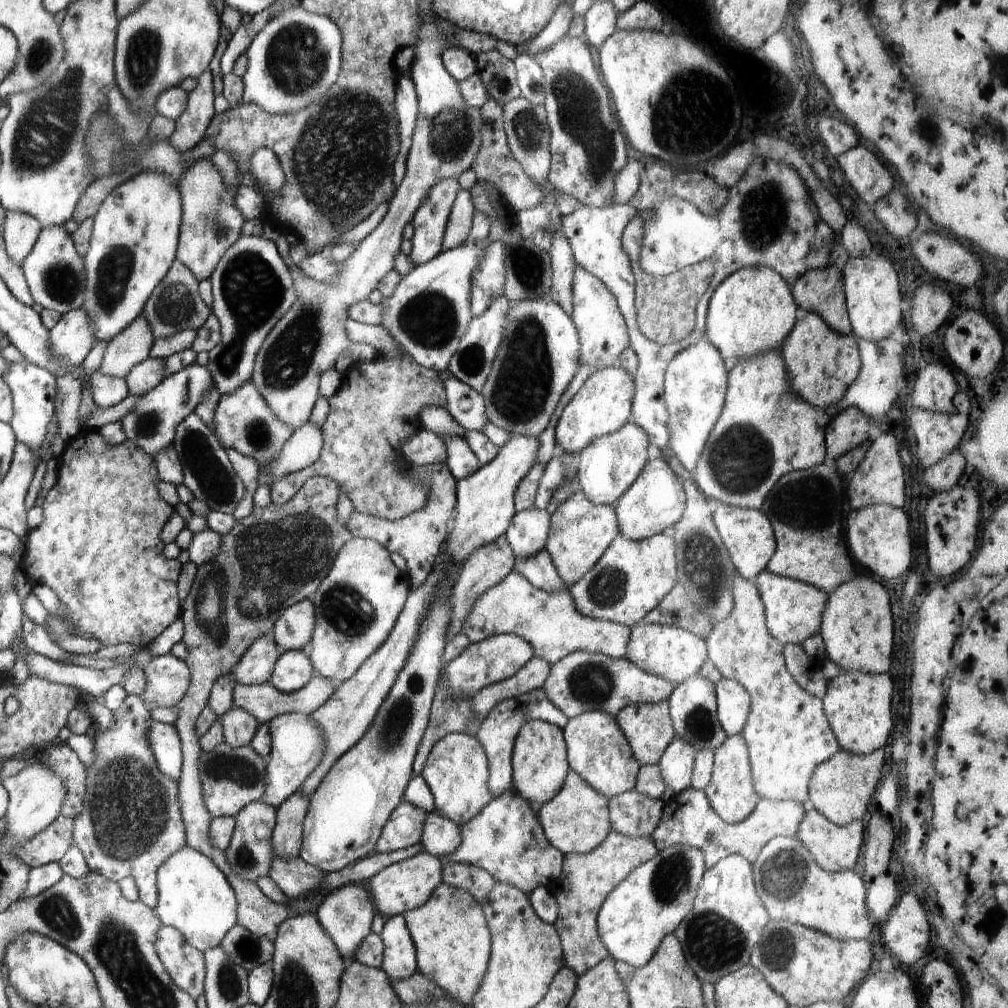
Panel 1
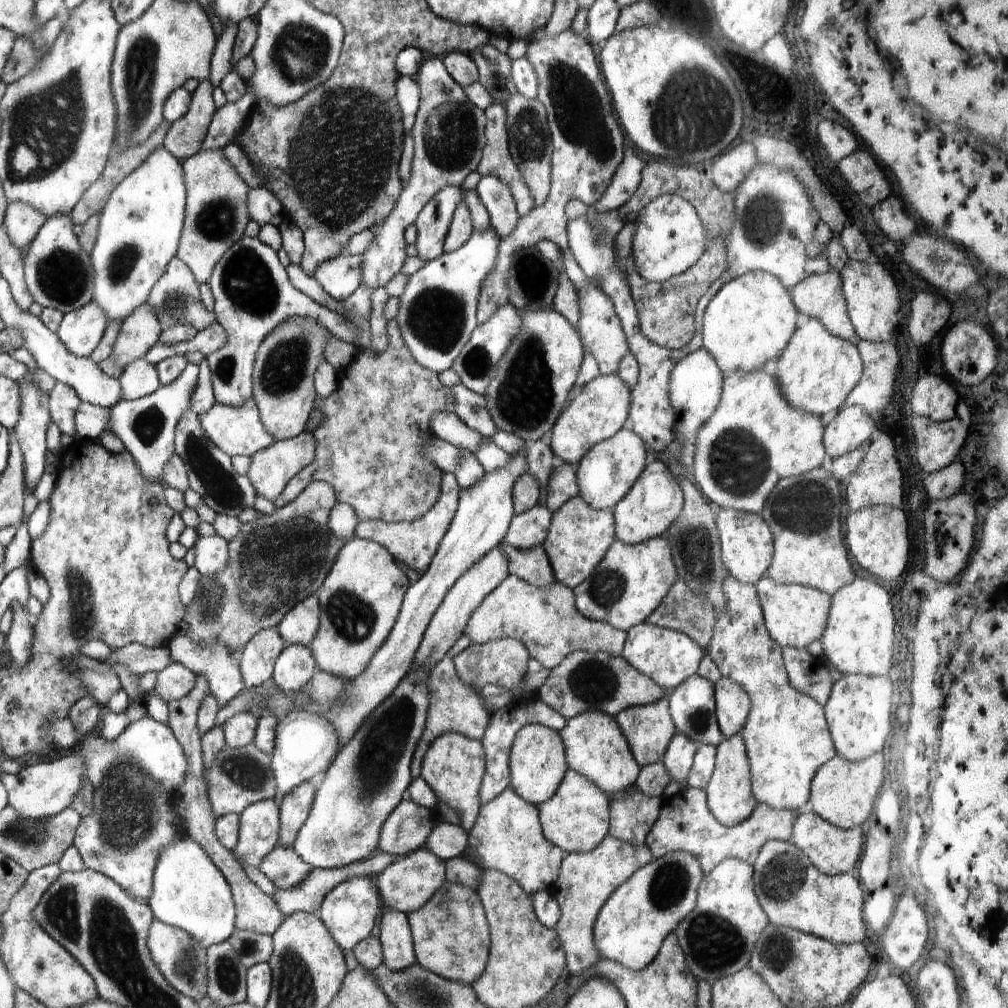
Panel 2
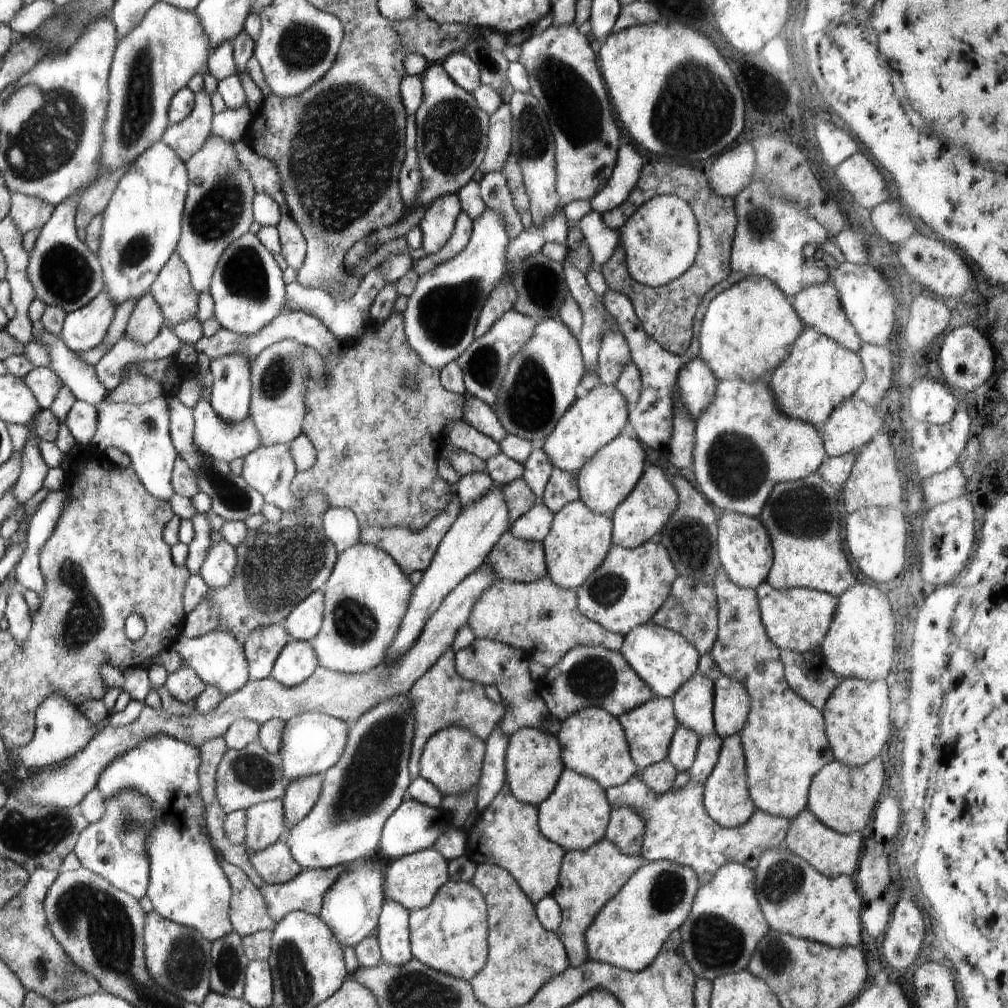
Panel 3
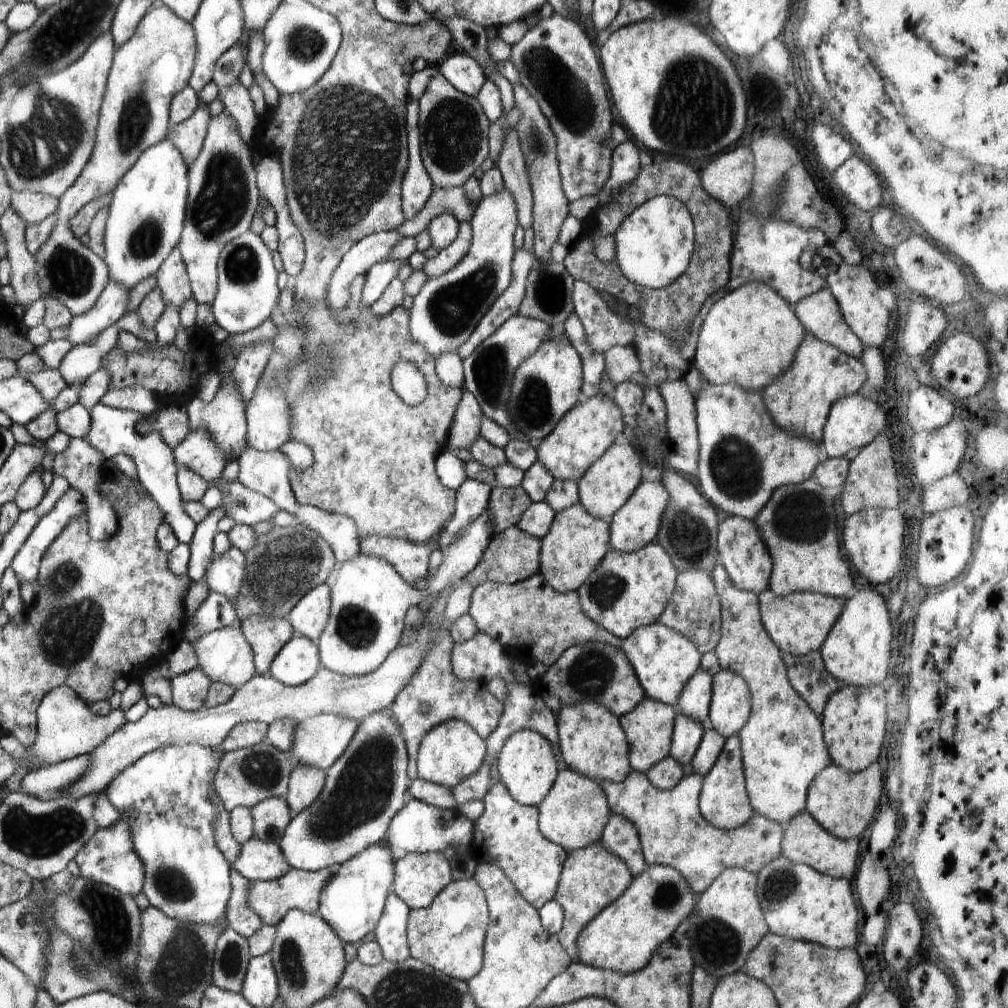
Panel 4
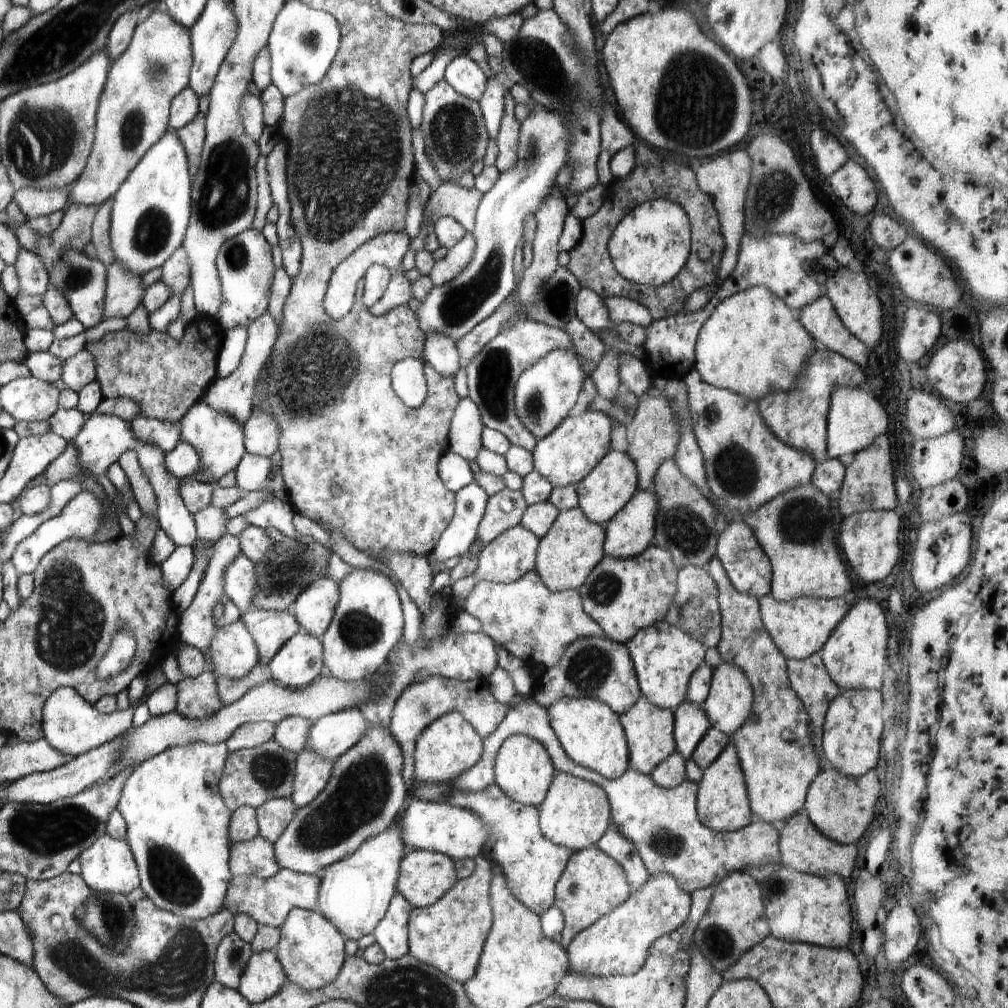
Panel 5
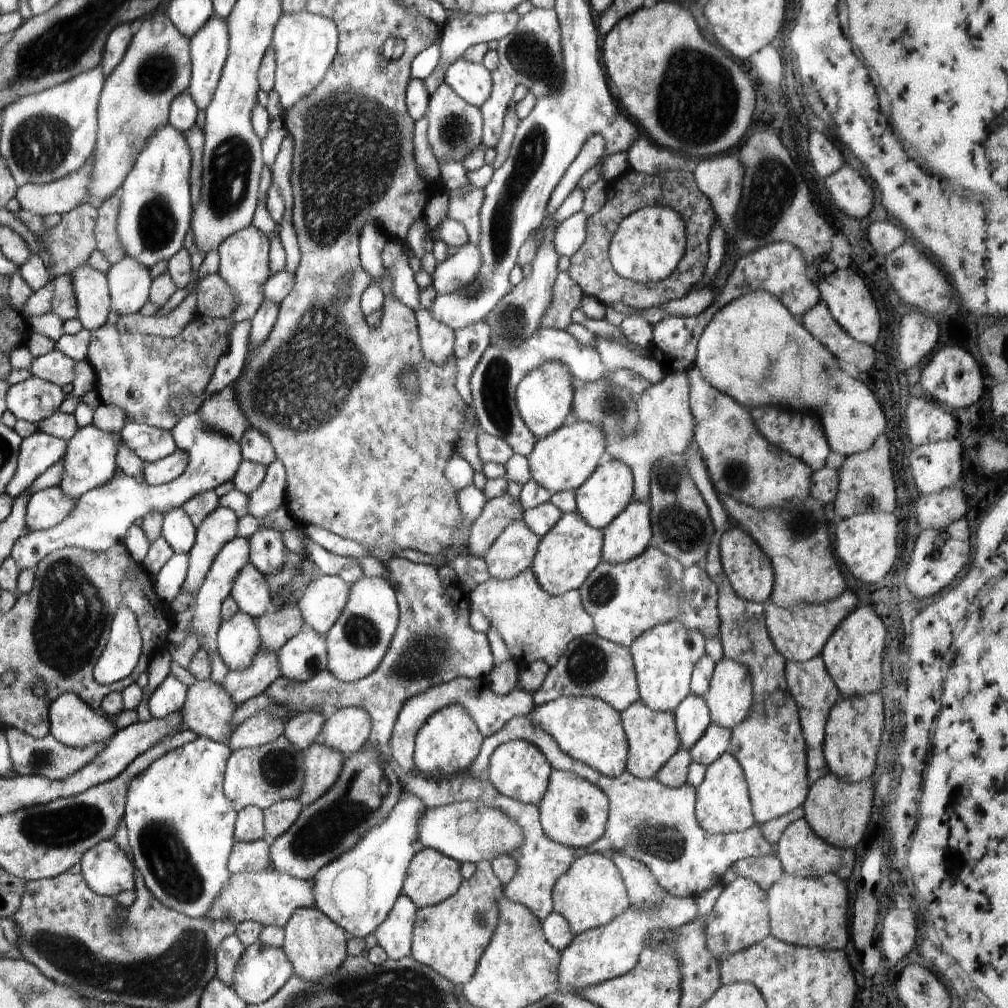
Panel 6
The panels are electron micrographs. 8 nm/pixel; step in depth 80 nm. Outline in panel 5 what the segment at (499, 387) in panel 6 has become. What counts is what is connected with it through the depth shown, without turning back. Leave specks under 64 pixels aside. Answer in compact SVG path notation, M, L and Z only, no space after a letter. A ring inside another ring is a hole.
M531 319L521 321L510 330L498 333L467 366L468 397L477 404L483 426L501 432L511 445L523 448L528 452L534 450L538 440L516 416L515 384L523 371L556 349L574 351L585 376L590 377L594 372L596 365L591 365L589 360L577 354L572 339L565 329L549 327Z

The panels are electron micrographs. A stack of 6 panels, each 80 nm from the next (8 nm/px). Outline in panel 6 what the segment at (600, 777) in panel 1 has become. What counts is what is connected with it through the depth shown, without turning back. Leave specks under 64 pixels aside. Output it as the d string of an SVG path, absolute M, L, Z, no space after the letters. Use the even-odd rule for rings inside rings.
M561 696L553 701L534 705L528 716L535 727L550 734L562 752L574 760L607 777L617 777L626 771L629 744L621 723L621 713L600 697Z

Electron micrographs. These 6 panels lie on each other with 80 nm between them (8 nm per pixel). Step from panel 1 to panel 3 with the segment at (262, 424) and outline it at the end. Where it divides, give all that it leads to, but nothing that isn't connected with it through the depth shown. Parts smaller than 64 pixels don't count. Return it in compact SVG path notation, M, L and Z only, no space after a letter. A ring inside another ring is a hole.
M210 370L203 373L199 379L199 384L202 386L202 392L200 392L200 398L198 398L196 406L191 411L195 420L193 445L203 455L212 458L214 461L224 461L229 464L235 458L244 458L248 453L262 446L258 431L249 416L241 423L225 423L213 410L211 393L214 385L214 376Z

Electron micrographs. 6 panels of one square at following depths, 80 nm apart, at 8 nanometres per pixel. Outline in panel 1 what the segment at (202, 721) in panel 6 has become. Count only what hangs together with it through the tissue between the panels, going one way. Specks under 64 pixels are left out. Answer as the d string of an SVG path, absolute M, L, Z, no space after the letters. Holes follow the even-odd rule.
M170 653L152 659L143 671L147 682L141 697L150 712L158 706L176 706L190 686L189 666Z

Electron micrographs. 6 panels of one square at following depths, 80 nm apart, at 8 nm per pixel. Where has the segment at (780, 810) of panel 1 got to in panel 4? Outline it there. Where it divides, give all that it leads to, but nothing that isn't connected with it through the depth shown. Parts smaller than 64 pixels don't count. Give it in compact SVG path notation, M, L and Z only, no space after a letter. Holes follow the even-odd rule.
M634 770L622 782L602 781L599 784L606 793L612 814L617 814L634 825L647 866L666 865L676 869L696 894L704 892L724 869L739 868L757 875L764 866L781 855L785 831L783 823L754 814L745 825L729 831L712 826L702 816L699 807L703 776L698 774L683 777L672 790L660 790L649 781L646 773Z

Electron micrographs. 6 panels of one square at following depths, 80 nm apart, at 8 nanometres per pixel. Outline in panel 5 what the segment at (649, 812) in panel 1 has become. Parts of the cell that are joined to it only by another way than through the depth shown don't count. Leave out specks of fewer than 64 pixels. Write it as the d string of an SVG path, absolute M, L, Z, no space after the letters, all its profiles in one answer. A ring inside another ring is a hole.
M612 824L598 840L596 846L620 864L632 893L639 891L644 886L649 874L641 856L635 850L634 845L618 833Z

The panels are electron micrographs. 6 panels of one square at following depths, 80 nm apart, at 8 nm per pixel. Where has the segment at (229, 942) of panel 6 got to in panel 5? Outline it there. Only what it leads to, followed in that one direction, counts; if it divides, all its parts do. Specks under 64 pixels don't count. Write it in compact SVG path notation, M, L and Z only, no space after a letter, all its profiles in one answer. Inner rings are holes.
M236 931L227 934L215 952L215 980L237 990L251 953L251 944L243 941Z

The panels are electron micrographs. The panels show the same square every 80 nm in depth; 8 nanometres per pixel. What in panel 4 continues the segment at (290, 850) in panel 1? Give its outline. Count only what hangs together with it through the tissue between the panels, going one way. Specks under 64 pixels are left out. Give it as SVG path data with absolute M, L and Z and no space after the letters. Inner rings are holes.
M306 763L294 767L284 797L293 816L308 808L318 798L324 788L326 775L324 769Z

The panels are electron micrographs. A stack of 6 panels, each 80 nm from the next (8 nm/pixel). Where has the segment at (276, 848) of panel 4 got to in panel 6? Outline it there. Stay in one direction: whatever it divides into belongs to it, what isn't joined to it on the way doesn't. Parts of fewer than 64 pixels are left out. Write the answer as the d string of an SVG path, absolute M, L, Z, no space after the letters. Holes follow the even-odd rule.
M268 838L254 842L235 840L227 862L227 867L231 874L244 871L257 873L271 869L269 842Z

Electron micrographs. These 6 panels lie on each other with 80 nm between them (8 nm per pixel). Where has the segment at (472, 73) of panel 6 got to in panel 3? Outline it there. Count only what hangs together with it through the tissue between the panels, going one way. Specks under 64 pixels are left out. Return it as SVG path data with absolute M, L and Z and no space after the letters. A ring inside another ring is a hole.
M456 52L441 63L448 76L466 92L472 93L481 84L479 66L472 62L466 52Z

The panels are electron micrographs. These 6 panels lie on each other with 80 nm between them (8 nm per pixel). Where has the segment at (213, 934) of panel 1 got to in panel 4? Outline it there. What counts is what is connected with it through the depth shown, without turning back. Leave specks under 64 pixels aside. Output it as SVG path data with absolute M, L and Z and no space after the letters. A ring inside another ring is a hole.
M196 743L156 749L120 773L105 789L112 806L130 818L133 845L145 867L142 892L150 906L182 922L221 925L226 919L227 902L231 895L231 864L216 845L214 824L218 807L212 801L215 797L212 794L215 792L213 780L223 754L221 746L205 747Z

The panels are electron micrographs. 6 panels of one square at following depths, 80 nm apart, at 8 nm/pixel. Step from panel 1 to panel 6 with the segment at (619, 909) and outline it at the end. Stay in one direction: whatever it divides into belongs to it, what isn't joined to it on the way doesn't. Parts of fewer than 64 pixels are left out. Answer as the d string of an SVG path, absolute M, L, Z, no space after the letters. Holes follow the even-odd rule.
M665 891L660 905L642 913L628 907L620 916L606 926L578 933L561 952L559 962L559 991L572 993L596 986L607 980L628 974L638 962L647 938L656 930L675 929L689 923L698 914L698 905L693 897L676 897Z

